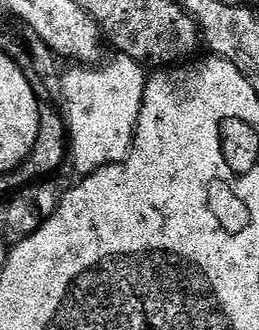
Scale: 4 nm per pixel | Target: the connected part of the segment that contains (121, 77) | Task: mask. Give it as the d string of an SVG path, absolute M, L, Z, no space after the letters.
M114 55L107 65L103 63L95 64L93 67L70 67L66 74L62 77L62 97L66 100L66 109L64 105L64 121L68 126L68 153L72 158L72 165L74 161L74 169L78 175L85 175L87 173L94 173L97 169L104 168L105 165L114 165L118 161L125 161L127 155L130 154L130 148L134 146L134 132L138 126L140 119L140 111L142 110L142 100L144 99L144 87L146 86L146 78L148 76L147 70L139 65L137 61L130 57L123 57L121 55Z

